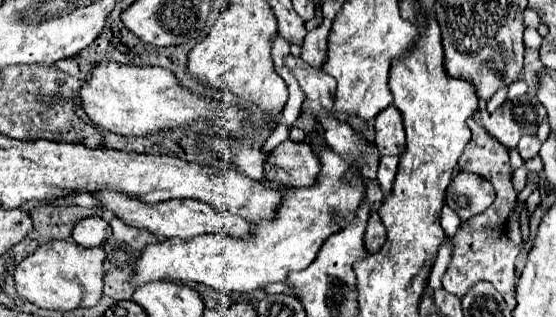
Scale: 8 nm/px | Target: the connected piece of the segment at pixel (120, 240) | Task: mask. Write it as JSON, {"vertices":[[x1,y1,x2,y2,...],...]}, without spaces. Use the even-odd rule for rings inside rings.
{"vertices":[[114,217,110,221,112,235,104,241,106,261,118,269,134,269,142,249,150,243,158,243,156,235,146,229,136,229]]}

